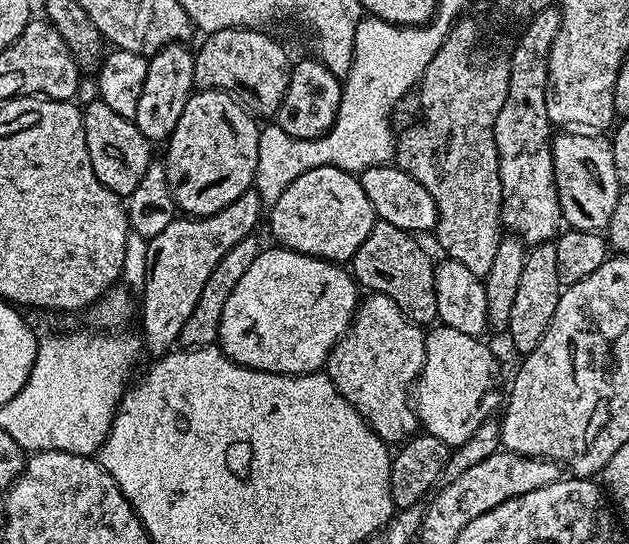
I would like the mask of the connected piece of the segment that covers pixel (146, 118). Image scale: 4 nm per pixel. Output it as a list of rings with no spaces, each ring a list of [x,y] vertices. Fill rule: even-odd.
[[[171,43],[148,59],[146,85],[142,85],[142,97],[138,97],[138,113],[134,122],[150,141],[167,140],[174,125],[178,125],[178,117],[182,117],[182,109],[186,109],[186,101],[194,93],[196,56],[186,48],[184,43]]]

